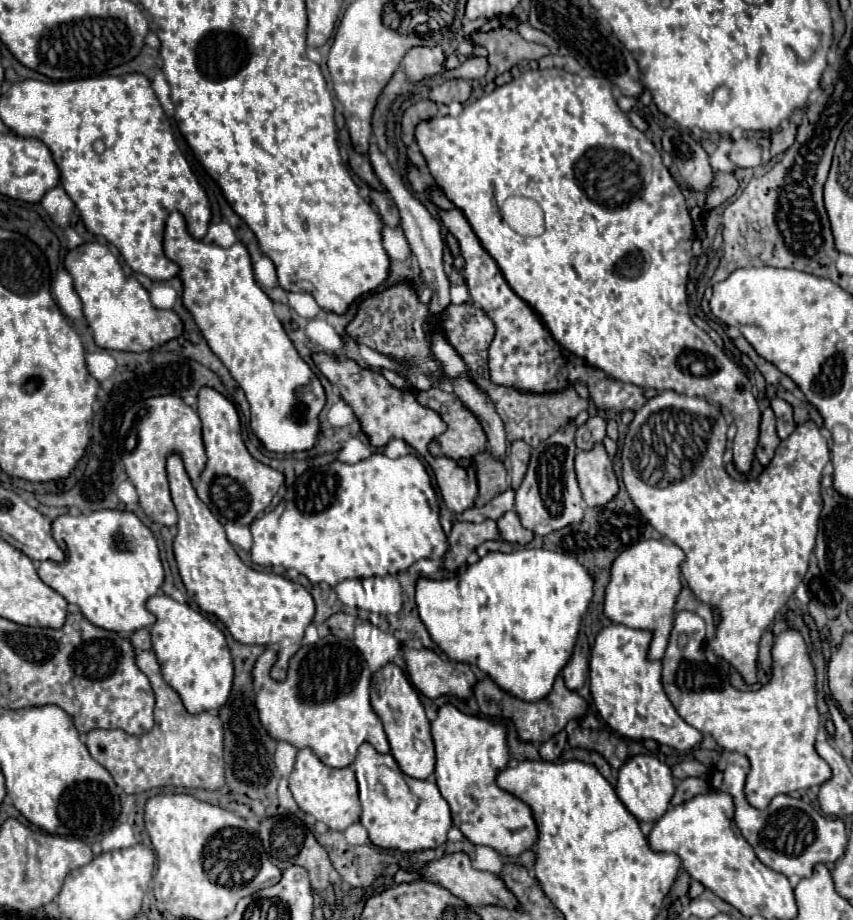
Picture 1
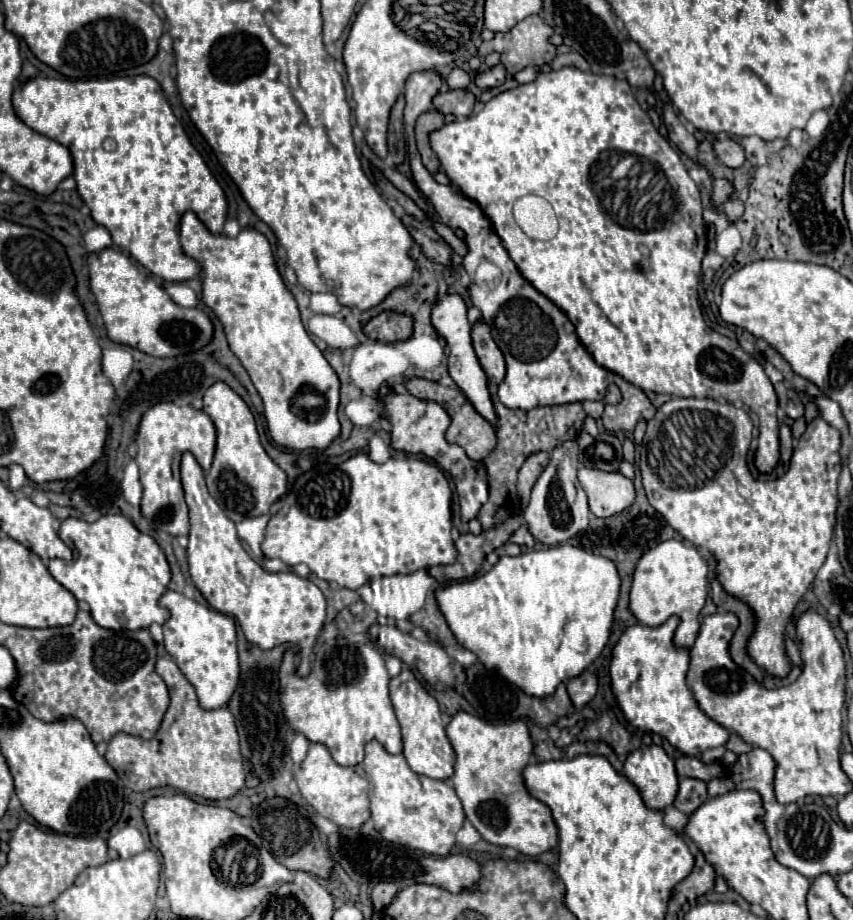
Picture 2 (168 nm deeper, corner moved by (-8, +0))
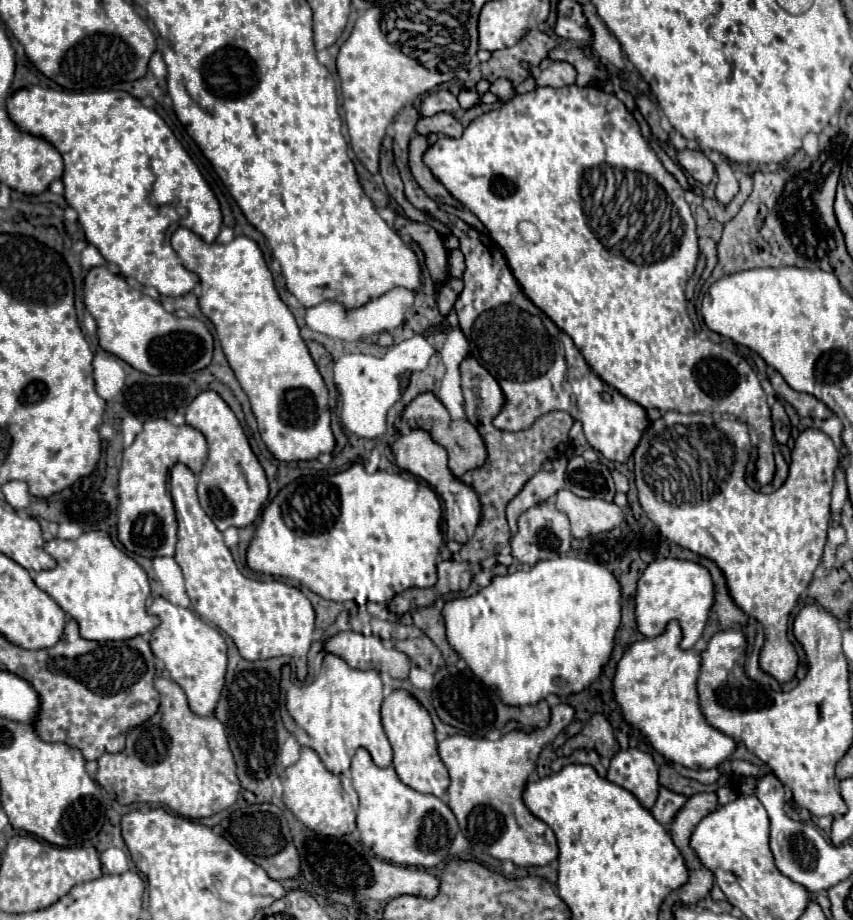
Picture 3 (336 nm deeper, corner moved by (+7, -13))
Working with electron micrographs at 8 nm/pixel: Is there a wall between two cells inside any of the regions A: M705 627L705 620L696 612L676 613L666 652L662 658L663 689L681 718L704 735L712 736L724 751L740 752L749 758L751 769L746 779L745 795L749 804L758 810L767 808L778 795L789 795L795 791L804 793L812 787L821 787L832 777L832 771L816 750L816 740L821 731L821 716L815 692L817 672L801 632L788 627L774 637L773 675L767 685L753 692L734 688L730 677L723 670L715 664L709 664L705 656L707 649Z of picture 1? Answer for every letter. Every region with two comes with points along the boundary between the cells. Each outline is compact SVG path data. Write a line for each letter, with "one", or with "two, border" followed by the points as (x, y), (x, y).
A: one

